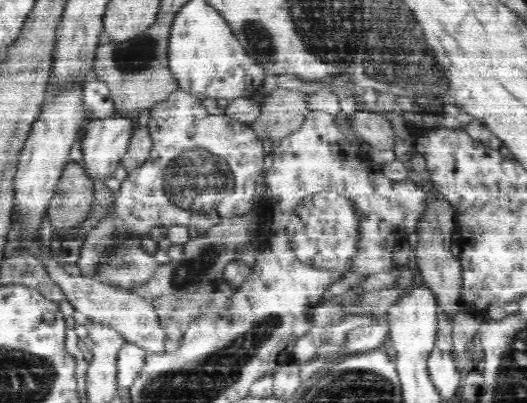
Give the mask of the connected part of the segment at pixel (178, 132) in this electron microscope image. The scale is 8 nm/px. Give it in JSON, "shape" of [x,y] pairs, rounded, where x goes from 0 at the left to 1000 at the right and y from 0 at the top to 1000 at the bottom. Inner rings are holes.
{"shape":[[[336,223],[285,270],[279,303],[281,323],[288,335],[288,370],[281,395],[258,419],[243,429],[241,442],[230,449],[220,481],[220,524],[213,538],[197,543],[178,573],[167,573],[165,598],[152,618],[144,658],[152,680],[173,687],[175,670],[207,628],[207,603],[213,603],[211,578],[220,566],[243,566],[260,588],[283,578],[288,563],[311,561],[321,566],[332,558],[353,558],[361,568],[398,568],[414,558],[425,538],[448,538],[478,519],[478,494],[486,484],[486,454],[497,434],[501,414],[501,365],[472,308],[454,303],[427,283],[400,285],[380,246],[349,223]]]}

